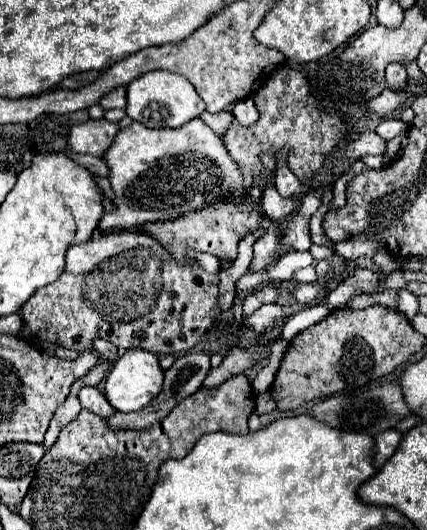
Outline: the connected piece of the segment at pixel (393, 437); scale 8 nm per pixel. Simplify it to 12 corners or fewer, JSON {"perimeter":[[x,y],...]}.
{"perimeter":[[395,428],[375,436],[375,466],[397,450],[403,434]]}

